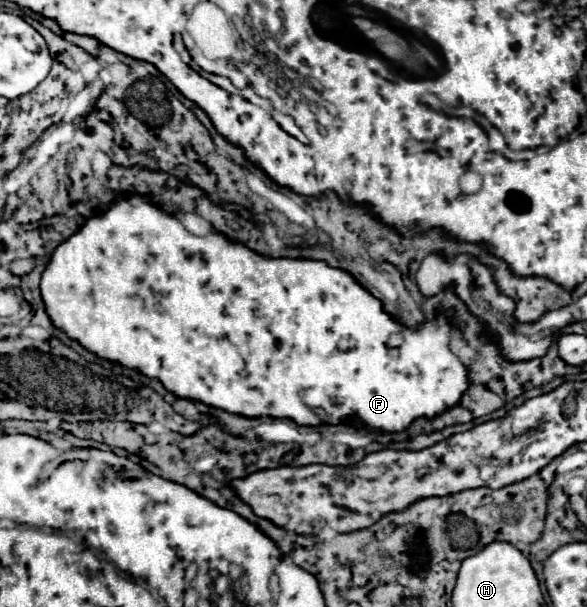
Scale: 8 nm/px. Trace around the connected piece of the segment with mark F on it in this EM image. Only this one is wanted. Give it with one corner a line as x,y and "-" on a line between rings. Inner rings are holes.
120,196
110,208
92,216
74,236
70,236
58,250
54,250
40,282
42,300
46,304
46,312
54,326
64,330
70,338
78,340
84,348
94,352
100,358
118,362
126,368
136,368
142,374
156,378
164,384
166,390
178,394
178,398
200,400
208,406
222,408
240,416
272,416
272,418
290,418
300,426
316,426
322,422
340,424
348,422
354,426
368,426
376,430
400,432
410,426
414,418
426,416
432,418
442,410
458,404
458,398
464,394
468,380
464,364
450,352
450,312
444,312
432,322
418,326
416,330
402,328
394,322
386,312
382,312
380,300
368,294
350,274
338,268
330,268
324,262
314,260
288,260
288,258
264,258
242,244
224,242
224,236
218,232
210,232
208,236
192,236
174,216
162,212
156,204
150,202
148,196
-
404,332
402,348
388,348
386,340
390,334
-
316,408
324,410
324,416
316,412

